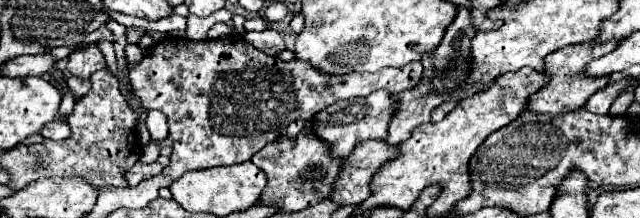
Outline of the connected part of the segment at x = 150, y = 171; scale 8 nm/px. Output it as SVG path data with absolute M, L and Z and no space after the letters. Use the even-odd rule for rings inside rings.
M137 162L129 172L125 172L127 186L137 186L137 184L141 184L147 178L157 176L161 170L163 170L163 166L159 162L153 162L153 164L141 164L141 162Z

